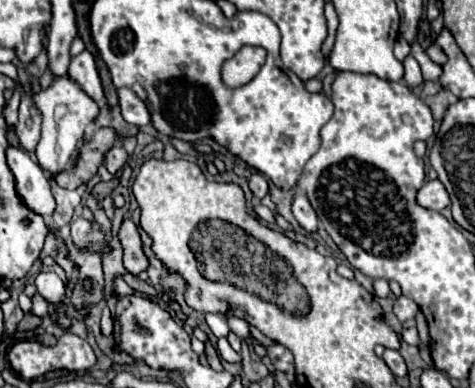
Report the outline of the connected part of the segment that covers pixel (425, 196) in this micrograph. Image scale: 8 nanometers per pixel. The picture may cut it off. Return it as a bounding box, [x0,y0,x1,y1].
[418,179,450,211]

